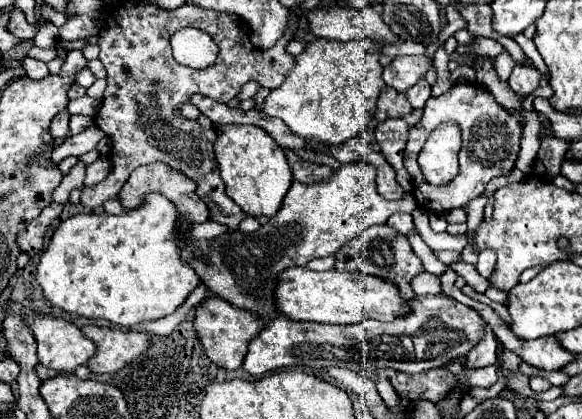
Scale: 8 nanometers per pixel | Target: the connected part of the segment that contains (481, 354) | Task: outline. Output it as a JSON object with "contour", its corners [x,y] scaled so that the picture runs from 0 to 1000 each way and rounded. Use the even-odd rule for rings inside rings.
{"contour":[[[832,768],[832,778],[838,778],[838,797],[832,797],[832,807],[804,840],[801,850],[801,874],[804,878],[825,878],[825,874],[842,874],[852,864],[852,807],[845,792],[845,778],[838,768]]]}

